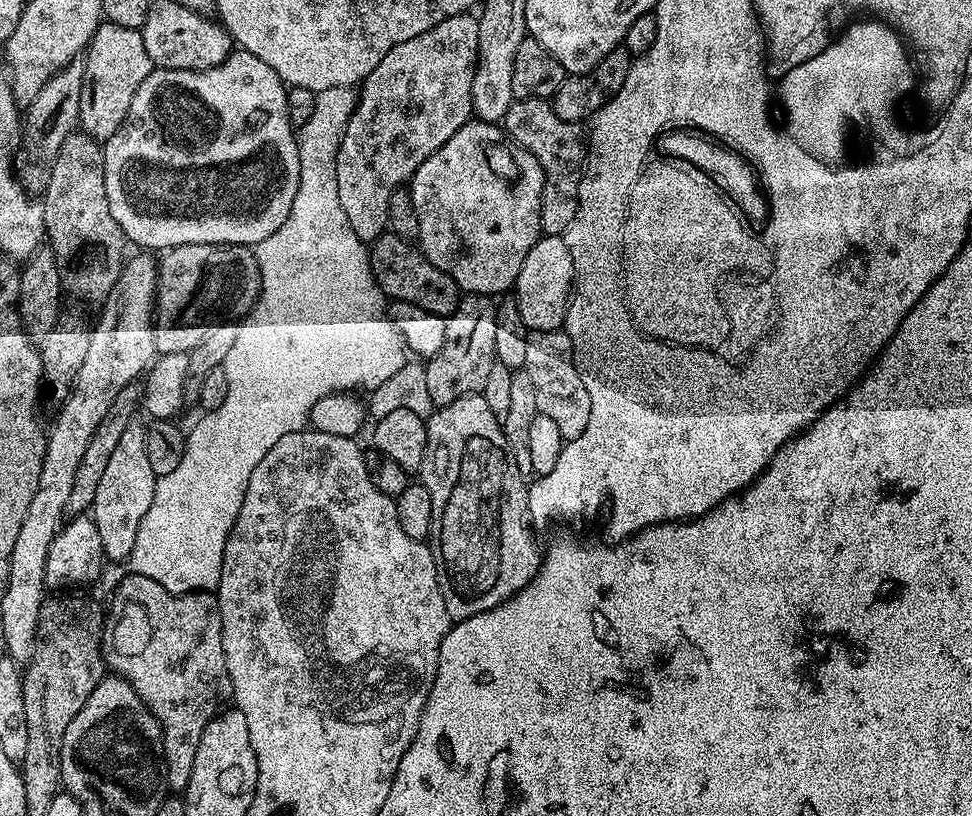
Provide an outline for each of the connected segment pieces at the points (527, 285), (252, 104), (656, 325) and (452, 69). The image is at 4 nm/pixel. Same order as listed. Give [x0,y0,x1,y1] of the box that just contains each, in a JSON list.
[[514,235,573,333],[103,50,300,250],[622,130,778,362],[336,15,479,242]]

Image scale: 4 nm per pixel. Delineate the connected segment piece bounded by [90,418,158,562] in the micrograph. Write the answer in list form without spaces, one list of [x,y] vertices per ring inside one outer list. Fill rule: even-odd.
[[[133,418],[129,422],[126,430],[122,430],[118,447],[106,462],[106,470],[102,470],[98,490],[94,490],[90,517],[98,528],[102,550],[109,561],[127,561],[134,548],[134,538],[138,538],[138,526],[142,526],[142,518],[146,518],[146,510],[150,510],[154,502],[154,486],[158,478],[154,470],[150,470],[150,461],[146,458],[147,433],[145,421]]]

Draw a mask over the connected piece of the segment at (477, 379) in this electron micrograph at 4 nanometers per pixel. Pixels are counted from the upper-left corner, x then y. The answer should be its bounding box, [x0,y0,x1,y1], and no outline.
[424,294,496,408]

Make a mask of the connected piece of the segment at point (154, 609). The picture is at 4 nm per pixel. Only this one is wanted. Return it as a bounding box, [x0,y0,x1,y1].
[102,575,232,793]

